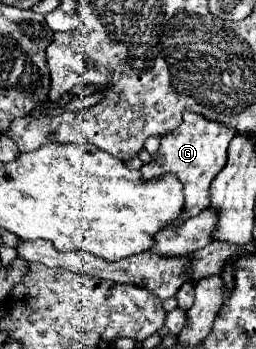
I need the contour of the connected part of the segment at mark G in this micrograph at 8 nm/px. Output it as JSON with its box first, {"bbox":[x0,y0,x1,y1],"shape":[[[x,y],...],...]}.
{"bbox":[139,111,237,225],"shape":[[[185,111],[183,123],[177,129],[173,129],[169,135],[161,137],[161,145],[159,145],[157,153],[151,157],[149,163],[145,163],[139,169],[143,179],[153,179],[163,173],[175,173],[177,179],[185,185],[185,209],[183,209],[181,217],[177,221],[173,221],[173,225],[179,225],[187,217],[195,217],[209,207],[209,183],[217,177],[217,171],[221,171],[221,167],[225,167],[225,151],[227,151],[231,139],[235,137],[235,133],[237,131],[233,127],[213,123],[213,121],[205,119],[203,115]]]}

